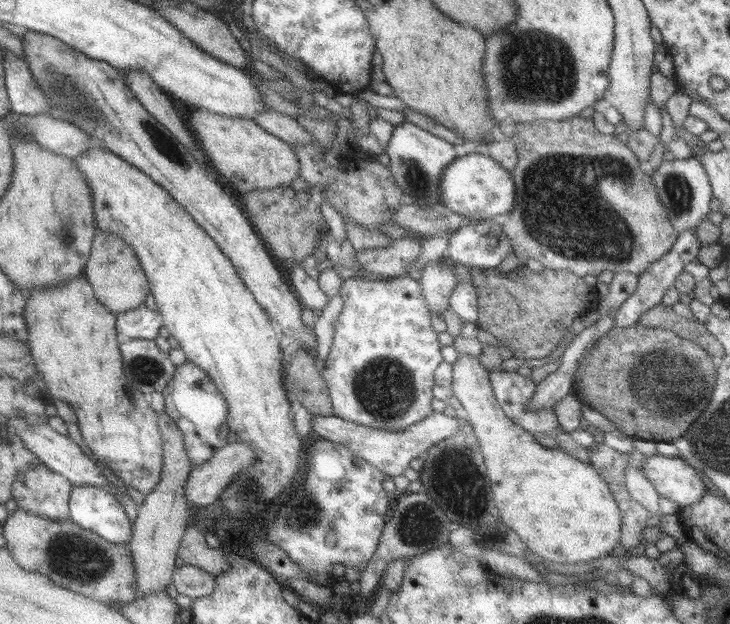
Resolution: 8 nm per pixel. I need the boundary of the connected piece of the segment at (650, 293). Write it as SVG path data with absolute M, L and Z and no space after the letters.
M695 228L683 232L673 247L665 254L664 257L653 262L644 272L639 274L639 283L636 290L628 296L628 298L619 306L620 309L615 313L617 322L614 327L629 327L638 322L640 315L657 304L662 303L662 298L666 294L666 290L674 286L677 276L684 272L684 265L692 262L698 256L700 243L695 235Z

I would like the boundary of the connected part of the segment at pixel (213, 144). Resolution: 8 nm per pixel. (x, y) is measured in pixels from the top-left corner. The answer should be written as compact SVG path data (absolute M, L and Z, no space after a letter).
M193 108L192 114L188 116L187 127L196 137L208 162L211 162L215 171L239 194L288 187L299 177L300 163L294 148L264 130L252 119Z

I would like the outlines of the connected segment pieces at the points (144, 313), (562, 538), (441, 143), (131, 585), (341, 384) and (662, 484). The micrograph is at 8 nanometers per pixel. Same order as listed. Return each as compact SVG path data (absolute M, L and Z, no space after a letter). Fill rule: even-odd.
M145 303L128 312L117 313L117 334L127 335L131 339L156 340L162 326L163 316L160 311L150 310Z
M459 354L459 358L454 362L452 368L454 369L454 372L452 372L453 380L450 389L452 390L453 395L456 396L458 401L463 405L462 414L468 418L468 422L471 424L472 428L474 428L477 439L479 440L479 445L483 450L488 477L492 483L491 490L493 491L494 502L499 510L499 516L503 520L503 523L518 534L518 536L527 544L527 548L530 552L540 556L546 562L550 560L552 562L560 562L560 564L588 564L597 558L611 554L612 550L620 544L623 523L621 511L623 504L615 501L608 484L600 477L598 471L591 463L582 462L581 460L574 458L571 454L564 452L562 449L544 447L536 441L534 434L512 422L496 400L497 398L494 395L492 386L490 386L490 373L486 372L486 368L482 366L476 357L466 356L466 354L462 356L462 354Z
M408 121L393 125L393 127L394 130L386 146L382 146L373 133L367 135L355 133L356 143L366 154L388 154L391 160L388 168L392 170L394 180L400 185L407 200L421 206L426 212L443 218L444 215L449 214L449 211L441 202L439 180L444 167L458 158L453 144ZM432 204L436 205L437 209L443 207L441 215L432 209Z
M18 509L10 513L3 526L2 535L7 540L7 549L14 560L24 569L45 574L48 578L66 589L92 597L108 606L119 606L133 601L137 589L136 573L133 567L133 555L124 544L116 544L104 540L95 532L78 526L74 521L54 521L31 512Z
M402 274L399 277L389 277L387 280L379 277L351 277L344 279L339 286L339 295L342 297L344 306L342 307L338 320L334 323L335 335L333 344L325 361L326 366L321 371L323 380L327 383L329 396L331 397L333 416L354 422L358 425L368 426L374 429L385 430L386 432L400 432L433 414L432 400L434 371L444 359L441 354L442 345L438 340L438 332L432 327L432 320L430 319L431 310L425 301L423 290L419 280L410 277L409 274Z
M656 454L639 462L648 481L652 481L658 495L674 500L680 507L697 503L707 488L697 470L684 459Z

